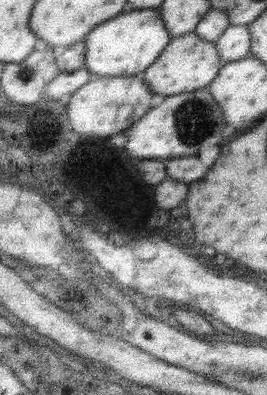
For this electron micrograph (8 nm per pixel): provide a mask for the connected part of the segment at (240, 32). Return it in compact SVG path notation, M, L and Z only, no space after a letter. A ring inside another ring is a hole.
M230 25L215 42L223 64L250 56L251 36L247 25Z

